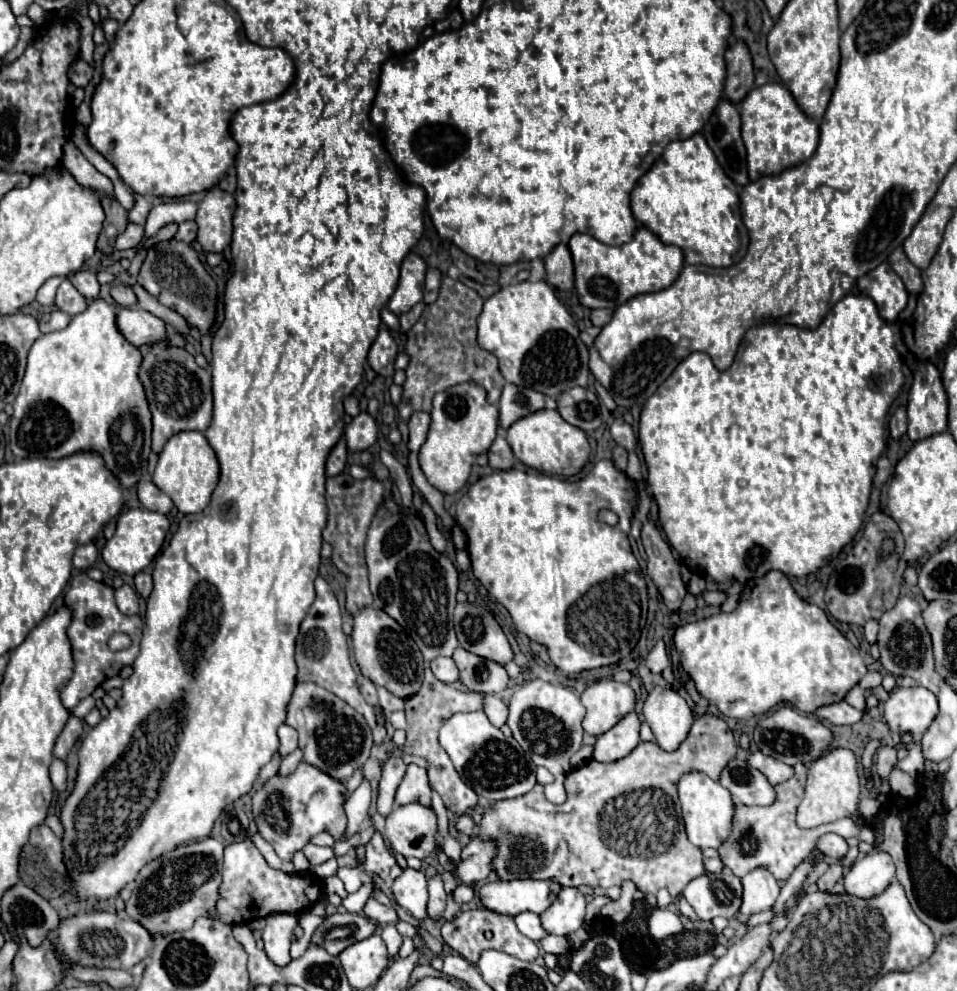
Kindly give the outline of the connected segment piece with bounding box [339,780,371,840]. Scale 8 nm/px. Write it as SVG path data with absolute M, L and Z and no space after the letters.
M361 782L361 786L351 794L351 798L345 804L345 814L347 814L347 830L339 840L349 840L361 826L361 822L367 816L369 810L369 802L371 802L371 788L369 782Z

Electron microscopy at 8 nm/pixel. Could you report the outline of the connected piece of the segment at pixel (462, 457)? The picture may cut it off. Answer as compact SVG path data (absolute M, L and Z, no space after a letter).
M473 382L459 384L439 392L433 398L431 426L425 444L419 450L419 464L429 484L443 494L461 490L471 474L471 466L481 452L487 452L497 436L497 406L485 400L485 390Z

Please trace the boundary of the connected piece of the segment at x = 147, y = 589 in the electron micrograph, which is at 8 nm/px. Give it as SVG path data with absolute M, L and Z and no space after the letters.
M139 572L139 574L135 576L135 588L137 588L137 592L139 592L143 598L147 598L147 596L151 594L151 588L153 588L151 574L149 574L149 572Z

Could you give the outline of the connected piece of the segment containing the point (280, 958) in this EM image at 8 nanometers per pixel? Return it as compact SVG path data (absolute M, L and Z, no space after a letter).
M275 912L265 916L265 930L263 930L263 944L265 944L265 954L269 960L283 968L291 962L289 956L289 946L291 946L291 936L293 928L297 926L297 914L287 914L287 912Z

